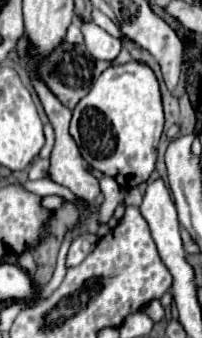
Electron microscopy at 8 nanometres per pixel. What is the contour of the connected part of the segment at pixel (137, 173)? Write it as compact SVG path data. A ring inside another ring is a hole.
M128 62L106 68L102 76L92 82L92 90L76 104L72 114L74 116L70 124L70 134L76 140L82 158L94 170L114 178L122 190L130 190L152 176L158 160L158 142L164 128L164 112L162 112L158 82L148 66L138 62Z

